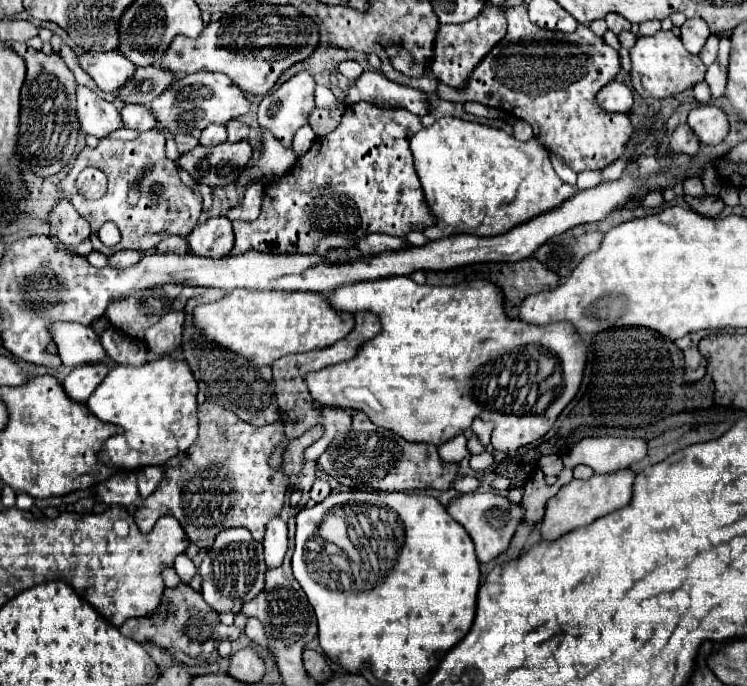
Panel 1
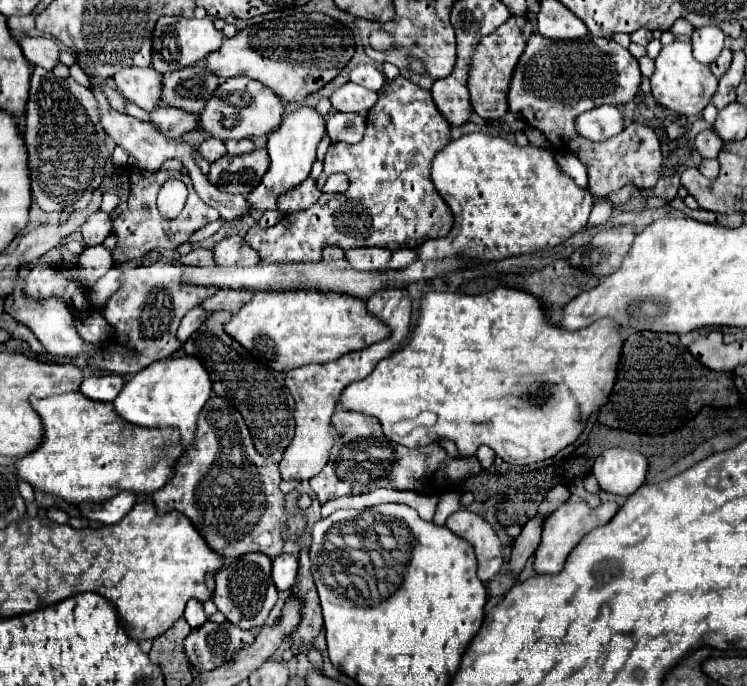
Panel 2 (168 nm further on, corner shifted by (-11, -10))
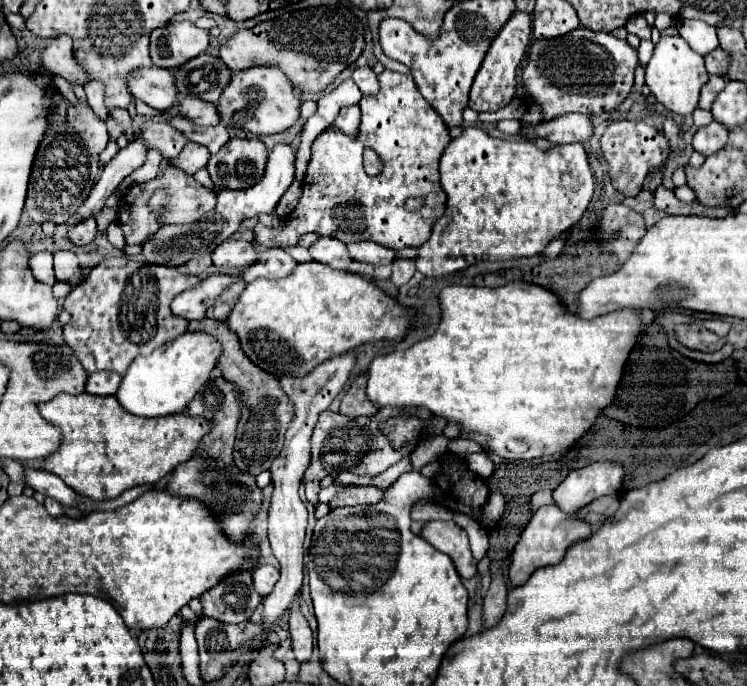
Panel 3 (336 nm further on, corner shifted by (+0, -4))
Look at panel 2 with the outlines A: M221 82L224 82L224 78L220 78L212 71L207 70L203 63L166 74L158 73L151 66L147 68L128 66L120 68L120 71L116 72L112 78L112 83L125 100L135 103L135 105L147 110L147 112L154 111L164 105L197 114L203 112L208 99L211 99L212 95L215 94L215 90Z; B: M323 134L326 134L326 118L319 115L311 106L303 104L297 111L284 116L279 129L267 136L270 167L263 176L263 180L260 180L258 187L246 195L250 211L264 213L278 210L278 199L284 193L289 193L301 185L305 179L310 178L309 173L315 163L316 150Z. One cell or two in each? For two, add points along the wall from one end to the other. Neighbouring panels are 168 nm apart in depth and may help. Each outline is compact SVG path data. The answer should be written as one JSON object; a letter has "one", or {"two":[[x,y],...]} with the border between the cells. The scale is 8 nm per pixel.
{"A":{"two":[[163,74],[160,93],[160,101],[163,104]]},"B":"one"}

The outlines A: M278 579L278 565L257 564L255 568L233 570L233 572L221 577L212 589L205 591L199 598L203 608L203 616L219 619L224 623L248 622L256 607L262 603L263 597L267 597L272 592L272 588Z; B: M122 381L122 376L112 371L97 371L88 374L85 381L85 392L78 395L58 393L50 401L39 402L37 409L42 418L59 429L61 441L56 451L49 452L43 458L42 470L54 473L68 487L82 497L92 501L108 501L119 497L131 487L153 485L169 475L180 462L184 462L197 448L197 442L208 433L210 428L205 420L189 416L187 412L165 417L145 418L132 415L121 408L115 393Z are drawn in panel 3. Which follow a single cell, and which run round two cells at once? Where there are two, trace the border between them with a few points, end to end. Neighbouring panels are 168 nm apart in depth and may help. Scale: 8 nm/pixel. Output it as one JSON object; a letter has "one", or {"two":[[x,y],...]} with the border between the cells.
{"A":{"two":[[253,568],[253,588],[262,598]]},"B":{"two":[[85,392],[101,395],[111,394],[114,396]]}}

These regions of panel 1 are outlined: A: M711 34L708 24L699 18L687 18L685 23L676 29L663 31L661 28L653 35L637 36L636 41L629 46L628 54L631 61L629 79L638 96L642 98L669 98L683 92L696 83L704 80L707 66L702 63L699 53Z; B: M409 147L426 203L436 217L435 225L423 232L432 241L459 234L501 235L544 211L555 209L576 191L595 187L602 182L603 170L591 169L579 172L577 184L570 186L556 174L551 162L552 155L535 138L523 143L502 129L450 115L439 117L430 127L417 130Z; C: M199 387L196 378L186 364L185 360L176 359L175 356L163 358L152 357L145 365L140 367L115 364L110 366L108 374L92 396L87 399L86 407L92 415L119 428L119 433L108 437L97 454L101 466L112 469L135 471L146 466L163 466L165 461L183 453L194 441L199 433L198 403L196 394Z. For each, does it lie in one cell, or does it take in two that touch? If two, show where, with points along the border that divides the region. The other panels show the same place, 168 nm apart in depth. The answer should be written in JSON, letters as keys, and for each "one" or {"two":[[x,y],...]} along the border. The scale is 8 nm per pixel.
{"A":{"two":[[677,30],[679,39],[684,46],[690,52],[698,54]]},"B":"one","C":"one"}

